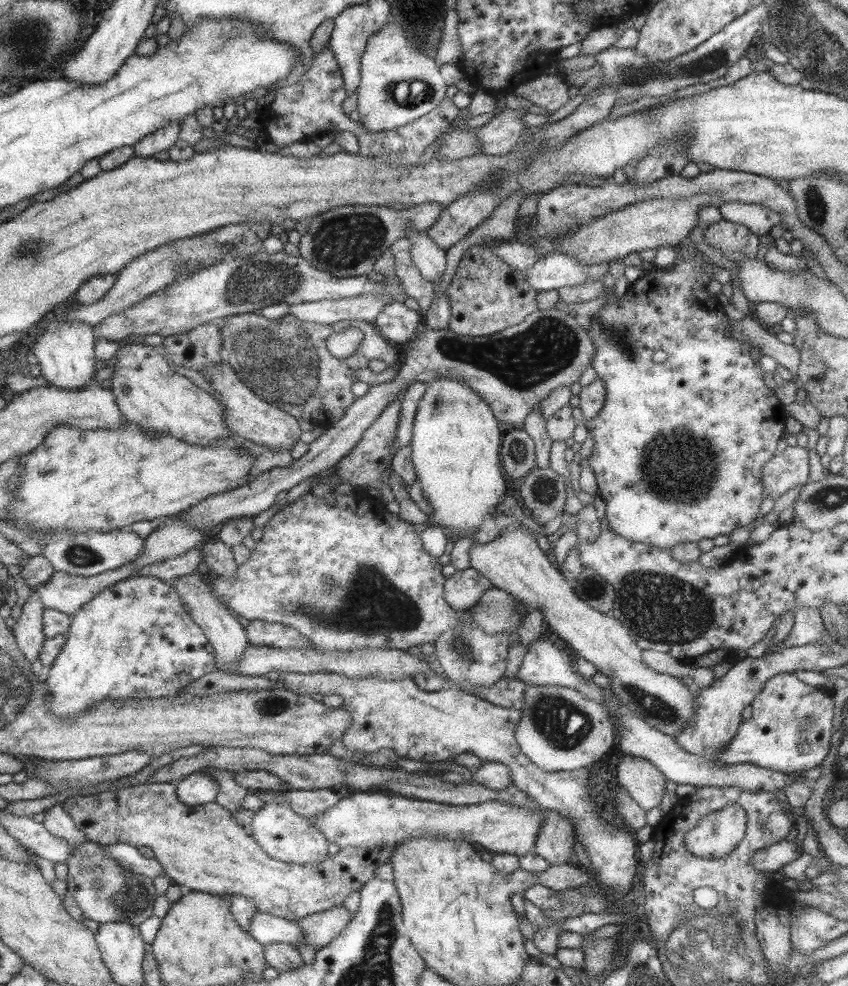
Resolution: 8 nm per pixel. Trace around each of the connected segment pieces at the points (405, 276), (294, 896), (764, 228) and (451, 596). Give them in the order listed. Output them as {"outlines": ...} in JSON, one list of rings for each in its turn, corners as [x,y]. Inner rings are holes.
{"outlines":[[[[404,237],[398,238],[387,251],[395,257],[393,274],[402,284],[405,296],[413,298],[417,302],[417,310],[424,314],[434,298],[433,282],[426,281],[419,274],[418,267],[414,265],[410,255],[410,242]]],[[[145,782],[92,795],[73,794],[63,803],[65,810],[74,818],[76,826],[87,835],[87,839],[101,846],[130,843],[135,847],[149,847],[154,851],[154,858],[163,865],[172,884],[187,886],[191,891],[204,894],[243,896],[255,904],[257,912],[290,921],[301,920],[307,915],[341,906],[351,892],[361,890],[367,881],[375,878],[379,866],[386,865],[392,856],[392,847],[375,846],[369,849],[339,849],[335,856],[328,857],[327,854],[325,861],[315,865],[301,866],[271,859],[255,843],[243,825],[235,822],[228,810],[214,802],[187,806],[178,798],[175,783]]],[[[724,202],[718,206],[722,219],[733,224],[742,224],[749,232],[757,236],[765,234],[776,224],[781,224],[780,214],[771,212],[759,203]]],[[[469,567],[465,570],[455,571],[446,578],[442,589],[445,601],[450,607],[454,611],[465,612],[473,607],[475,601],[491,587],[494,586],[489,580]]]]}

